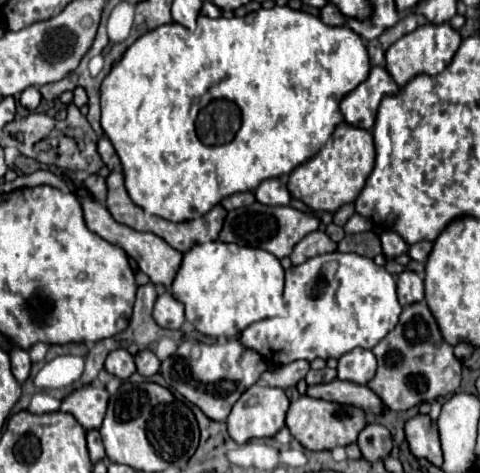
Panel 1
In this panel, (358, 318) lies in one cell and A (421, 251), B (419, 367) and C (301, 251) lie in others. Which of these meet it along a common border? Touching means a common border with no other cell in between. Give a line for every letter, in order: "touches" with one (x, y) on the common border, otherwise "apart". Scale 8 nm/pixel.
A: apart
B: touches (391, 329)
C: touches (314, 256)

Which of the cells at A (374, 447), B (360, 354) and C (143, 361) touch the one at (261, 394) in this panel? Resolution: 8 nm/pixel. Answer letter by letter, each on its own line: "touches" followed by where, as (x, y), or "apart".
A: apart
B: apart
C: apart

